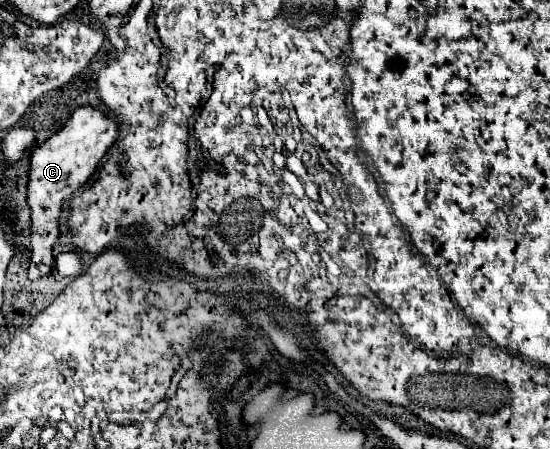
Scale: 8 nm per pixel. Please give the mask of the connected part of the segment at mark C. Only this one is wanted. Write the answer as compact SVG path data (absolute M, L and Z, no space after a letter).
M81 106L73 112L61 132L51 136L47 142L35 146L29 154L29 182L27 182L27 204L31 210L31 260L27 278L39 280L51 272L53 244L59 238L57 218L61 214L63 200L77 192L117 138L119 126L91 106Z

